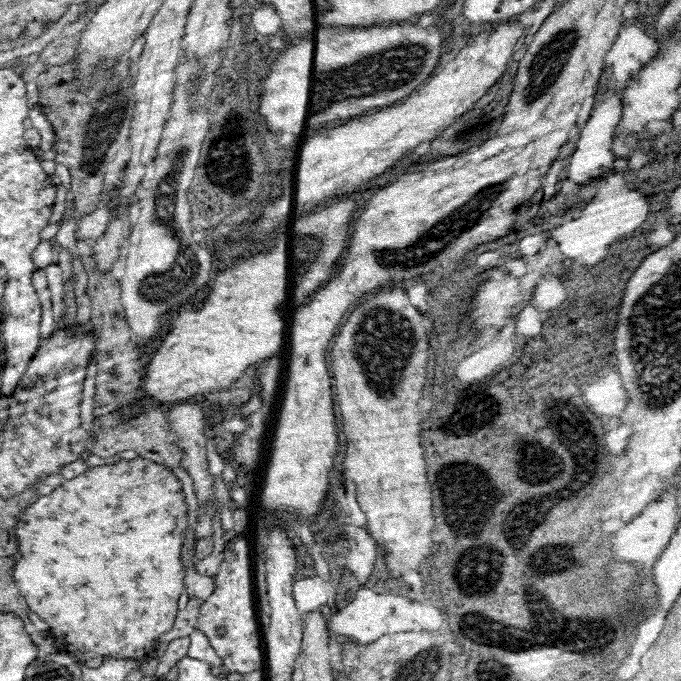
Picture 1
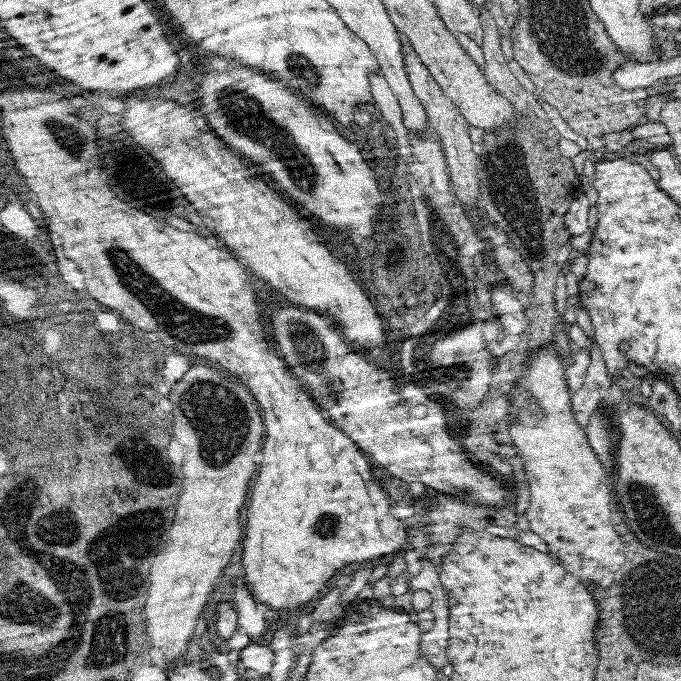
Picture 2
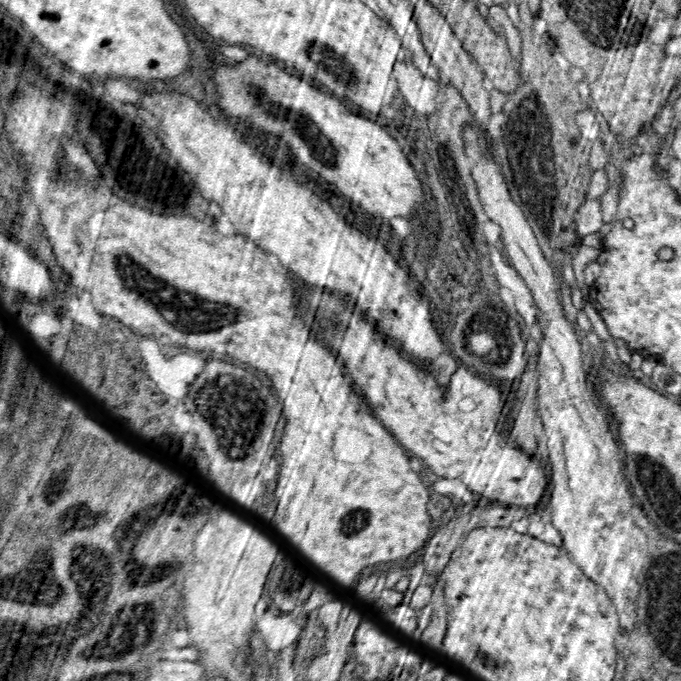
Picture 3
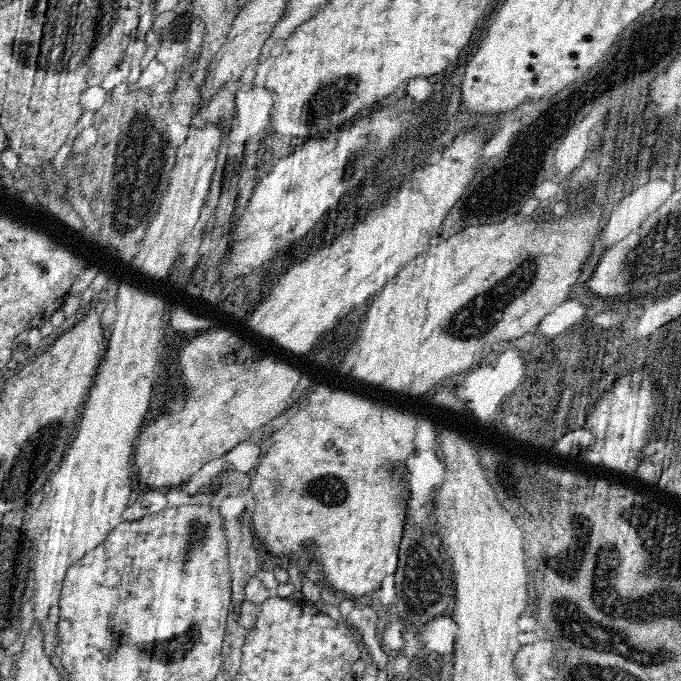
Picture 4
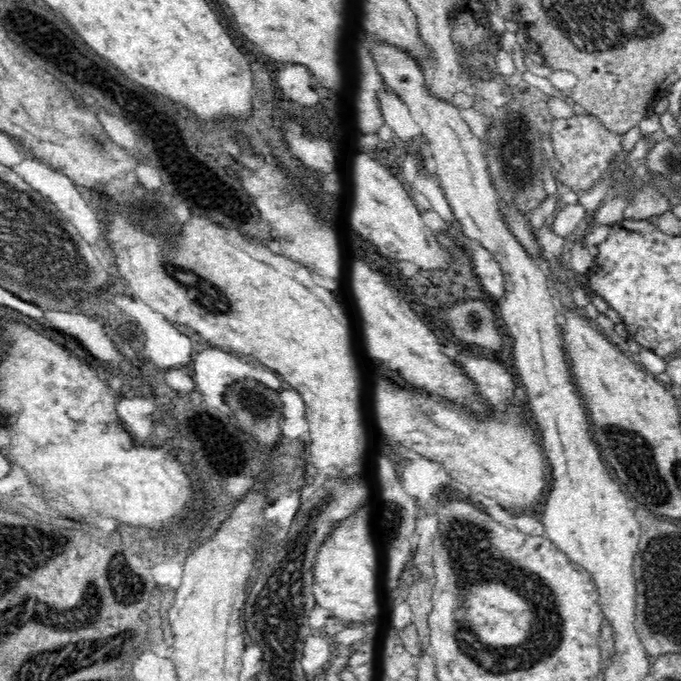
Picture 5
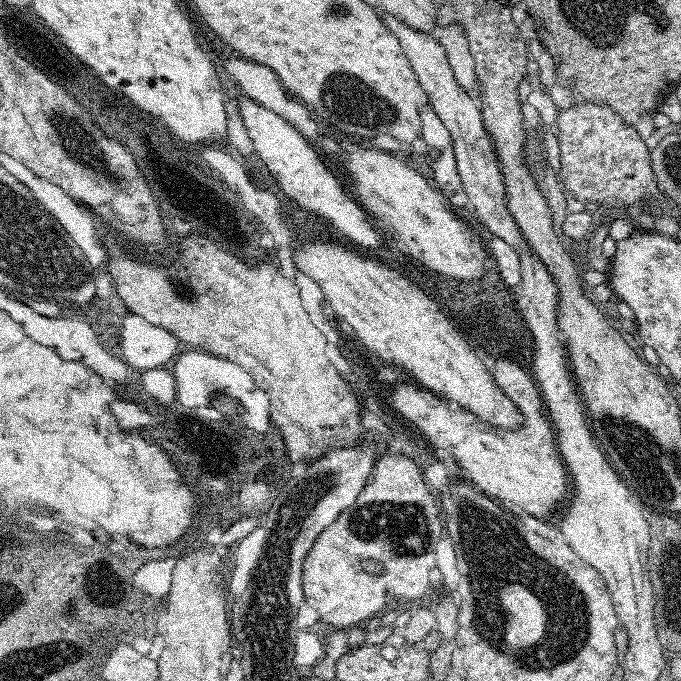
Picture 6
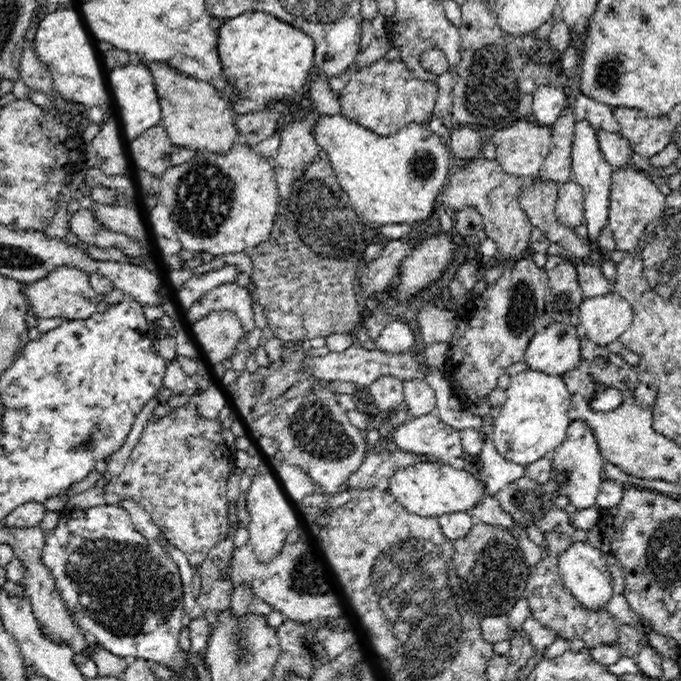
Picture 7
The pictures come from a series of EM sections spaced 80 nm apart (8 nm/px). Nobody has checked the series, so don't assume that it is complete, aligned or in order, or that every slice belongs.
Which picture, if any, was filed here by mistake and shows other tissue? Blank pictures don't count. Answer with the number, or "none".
7

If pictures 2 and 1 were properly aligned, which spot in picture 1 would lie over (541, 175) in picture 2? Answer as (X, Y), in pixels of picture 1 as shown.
(78, 89)

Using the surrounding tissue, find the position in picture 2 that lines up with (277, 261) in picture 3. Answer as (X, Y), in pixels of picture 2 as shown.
(261, 285)

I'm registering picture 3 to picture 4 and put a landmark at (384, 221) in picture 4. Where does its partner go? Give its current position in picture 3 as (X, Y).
(287, 209)

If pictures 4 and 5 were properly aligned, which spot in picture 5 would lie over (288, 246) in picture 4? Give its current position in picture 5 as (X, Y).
(359, 234)

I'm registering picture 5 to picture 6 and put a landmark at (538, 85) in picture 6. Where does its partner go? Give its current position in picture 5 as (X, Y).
(522, 85)

